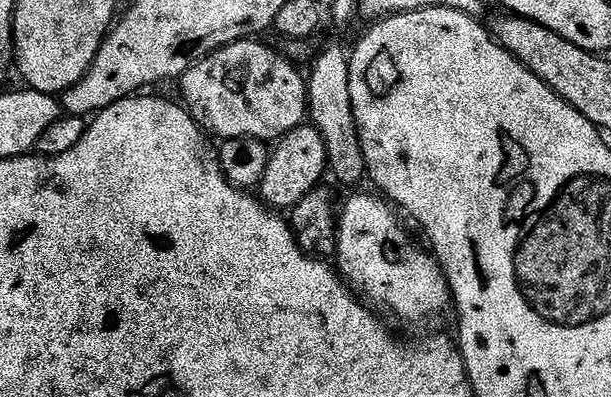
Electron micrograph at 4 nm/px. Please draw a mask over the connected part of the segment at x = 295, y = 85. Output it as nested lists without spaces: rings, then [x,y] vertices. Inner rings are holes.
[[[261,40],[233,42],[214,54],[207,55],[181,75],[179,85],[185,96],[184,105],[197,125],[210,135],[218,134],[218,139],[221,140],[254,138],[266,144],[273,144],[302,125],[307,118],[309,92],[306,75],[301,75],[283,55],[276,54],[269,46],[264,46]]]

